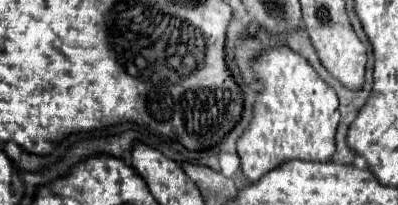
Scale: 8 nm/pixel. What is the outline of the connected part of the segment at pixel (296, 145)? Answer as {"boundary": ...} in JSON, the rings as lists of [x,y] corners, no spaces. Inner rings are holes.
{"boundary":[[[289,45],[261,49],[251,69],[263,87],[257,93],[251,123],[237,139],[237,153],[245,177],[257,181],[263,173],[289,159],[329,161],[335,153],[335,131],[339,123],[337,93]]]}

